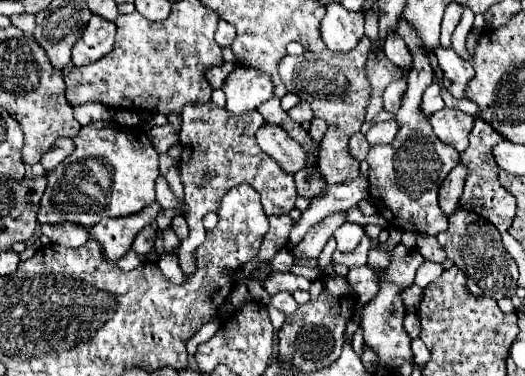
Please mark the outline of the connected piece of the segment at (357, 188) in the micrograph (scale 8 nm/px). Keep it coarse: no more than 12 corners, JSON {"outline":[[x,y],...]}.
{"outline":[[368,178],[328,186],[290,232],[296,246],[310,226],[368,198]]}

